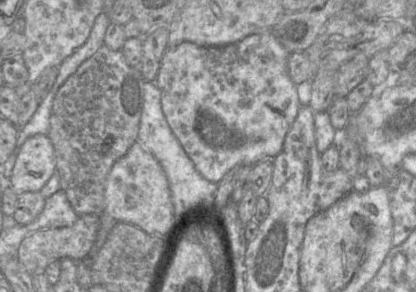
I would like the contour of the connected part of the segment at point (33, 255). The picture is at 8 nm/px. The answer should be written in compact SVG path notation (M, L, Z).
M86 214L79 216L78 220L70 227L37 231L21 242L16 257L31 276L44 273L46 267L55 260L69 258L81 261L87 257L93 246L99 226L99 215Z

